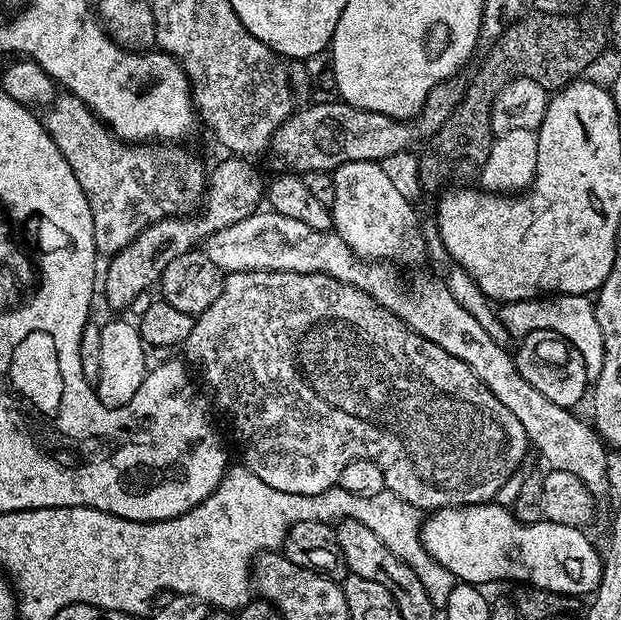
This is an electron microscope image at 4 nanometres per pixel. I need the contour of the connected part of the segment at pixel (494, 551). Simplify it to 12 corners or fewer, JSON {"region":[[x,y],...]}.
{"region":[[500,503],[432,510],[423,547],[458,582],[592,594],[578,527]]}

